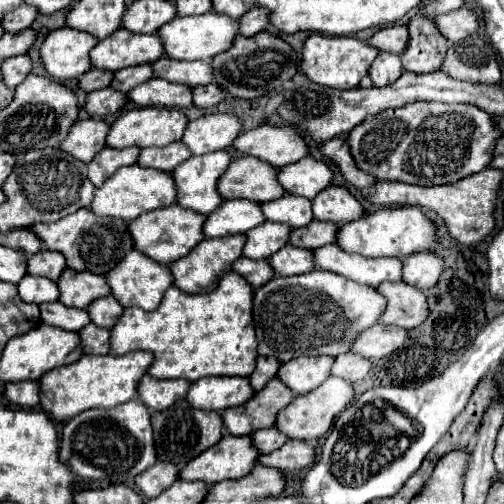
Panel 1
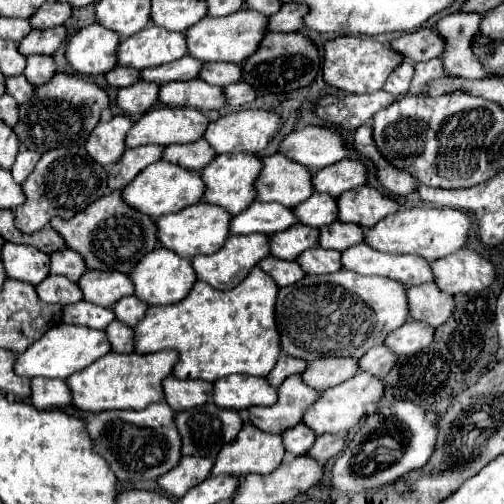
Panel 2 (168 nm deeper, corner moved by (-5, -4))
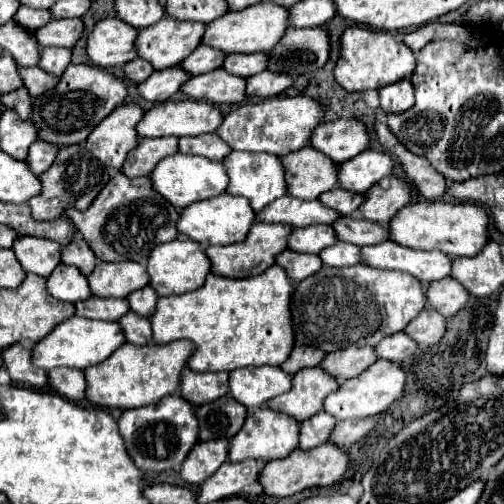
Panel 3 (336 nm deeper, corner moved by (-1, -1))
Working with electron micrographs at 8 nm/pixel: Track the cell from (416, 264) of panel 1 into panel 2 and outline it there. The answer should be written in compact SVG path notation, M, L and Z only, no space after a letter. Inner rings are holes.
M469 246L453 256L435 260L433 272L437 272L437 286L449 294L487 290L497 278L495 264Z

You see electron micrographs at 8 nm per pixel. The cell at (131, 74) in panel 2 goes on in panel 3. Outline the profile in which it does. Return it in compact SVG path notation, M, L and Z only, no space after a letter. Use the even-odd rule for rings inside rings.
M133 59L123 67L123 71L125 71L125 77L131 79L133 83L143 83L153 73L153 67L143 59Z

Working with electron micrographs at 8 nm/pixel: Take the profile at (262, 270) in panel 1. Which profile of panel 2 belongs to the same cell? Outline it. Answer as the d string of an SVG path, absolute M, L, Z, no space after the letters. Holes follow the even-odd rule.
M267 256L265 260L261 260L259 268L263 268L263 272L271 272L271 276L279 286L291 286L305 276L303 268L297 262L289 262L281 258L277 260L275 256Z

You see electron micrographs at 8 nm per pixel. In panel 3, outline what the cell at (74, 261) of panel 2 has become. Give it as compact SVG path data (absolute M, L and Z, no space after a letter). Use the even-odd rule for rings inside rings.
M75 237L69 245L63 247L61 263L63 265L75 265L83 275L89 275L97 263L97 259L85 241L81 237Z

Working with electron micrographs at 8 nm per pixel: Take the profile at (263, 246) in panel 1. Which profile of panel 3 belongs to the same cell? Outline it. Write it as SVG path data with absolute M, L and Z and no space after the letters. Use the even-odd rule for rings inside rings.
M309 225L303 229L293 229L293 233L289 233L287 249L293 249L297 253L319 253L323 247L329 247L333 243L337 243L337 239L331 225Z

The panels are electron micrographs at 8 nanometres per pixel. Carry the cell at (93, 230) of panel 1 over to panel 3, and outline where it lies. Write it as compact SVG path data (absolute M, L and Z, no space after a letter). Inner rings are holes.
M117 173L93 199L89 209L77 211L69 207L65 215L73 221L75 229L83 235L99 261L135 261L145 265L155 245L173 241L179 235L175 227L177 209L151 189L149 177L129 179Z

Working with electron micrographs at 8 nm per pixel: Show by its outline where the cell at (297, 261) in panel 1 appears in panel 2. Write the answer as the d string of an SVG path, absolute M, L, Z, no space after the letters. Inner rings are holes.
M311 248L309 252L303 252L297 262L305 268L307 274L331 274L339 272L341 266L341 252L327 250L327 248Z

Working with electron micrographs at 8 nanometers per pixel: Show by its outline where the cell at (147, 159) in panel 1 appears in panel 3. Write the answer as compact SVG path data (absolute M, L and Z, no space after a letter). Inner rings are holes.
M215 133L197 135L197 137L181 137L179 151L185 155L203 155L211 161L221 161L225 155L231 153L229 145L221 141Z

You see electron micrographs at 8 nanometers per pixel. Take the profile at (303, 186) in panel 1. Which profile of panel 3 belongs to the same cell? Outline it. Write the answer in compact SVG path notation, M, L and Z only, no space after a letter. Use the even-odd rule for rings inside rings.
M363 151L351 161L343 161L337 165L337 181L339 187L363 193L371 185L379 183L383 177L391 175L393 161L383 151Z

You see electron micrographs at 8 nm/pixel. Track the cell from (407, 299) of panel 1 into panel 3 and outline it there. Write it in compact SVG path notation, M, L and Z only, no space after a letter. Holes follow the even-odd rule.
M445 277L441 281L429 283L425 289L425 297L431 309L437 309L443 317L453 317L467 303L469 293L465 293L465 289L457 281Z

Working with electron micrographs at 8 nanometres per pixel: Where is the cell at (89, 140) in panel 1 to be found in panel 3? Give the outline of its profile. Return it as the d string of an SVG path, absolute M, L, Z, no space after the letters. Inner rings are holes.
M119 105L87 137L87 149L107 167L121 169L125 155L139 143L135 125L143 117L139 105Z

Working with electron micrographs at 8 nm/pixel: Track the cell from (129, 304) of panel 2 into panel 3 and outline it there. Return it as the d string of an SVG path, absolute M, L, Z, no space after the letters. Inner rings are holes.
M147 285L143 289L137 289L133 291L129 297L127 297L127 303L129 303L129 309L145 319L149 319L153 315L153 309L155 309L155 303L157 303L157 295L155 291Z

